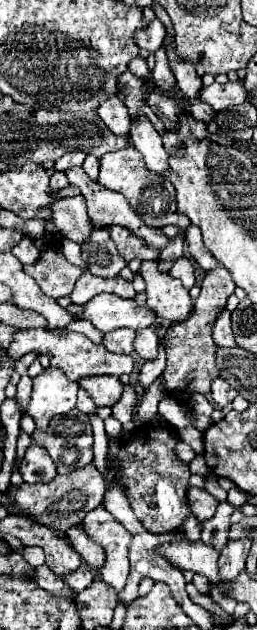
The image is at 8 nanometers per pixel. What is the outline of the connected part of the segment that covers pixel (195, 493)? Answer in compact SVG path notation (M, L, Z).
M189 487L187 499L189 499L191 511L195 513L195 517L201 523L207 521L207 519L211 519L215 515L217 505L219 505L219 501L213 495L209 495L205 489L199 489L199 487Z

